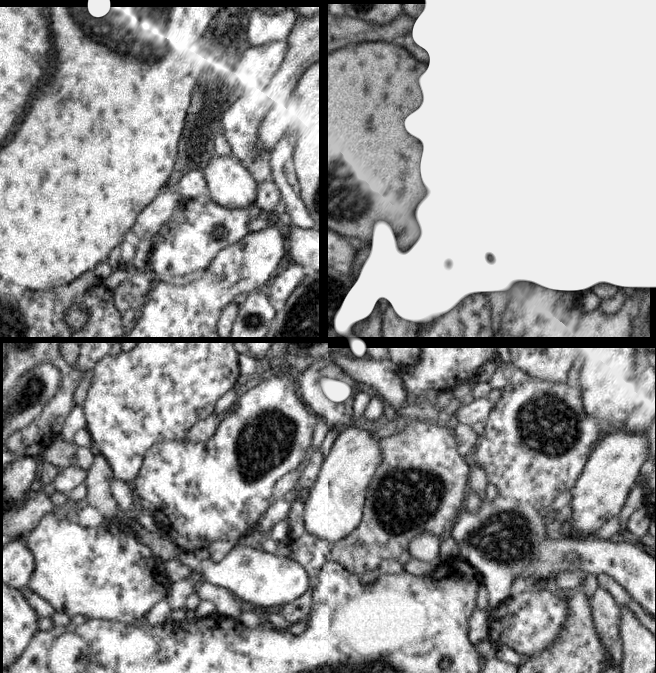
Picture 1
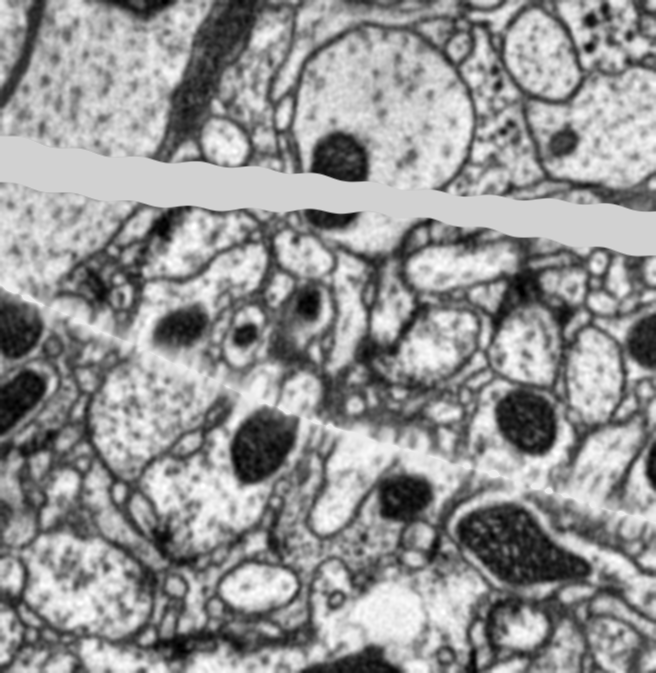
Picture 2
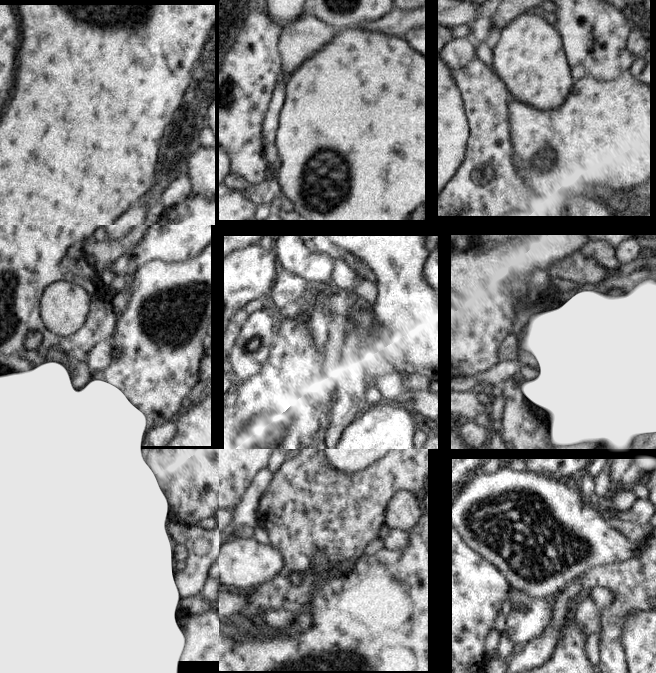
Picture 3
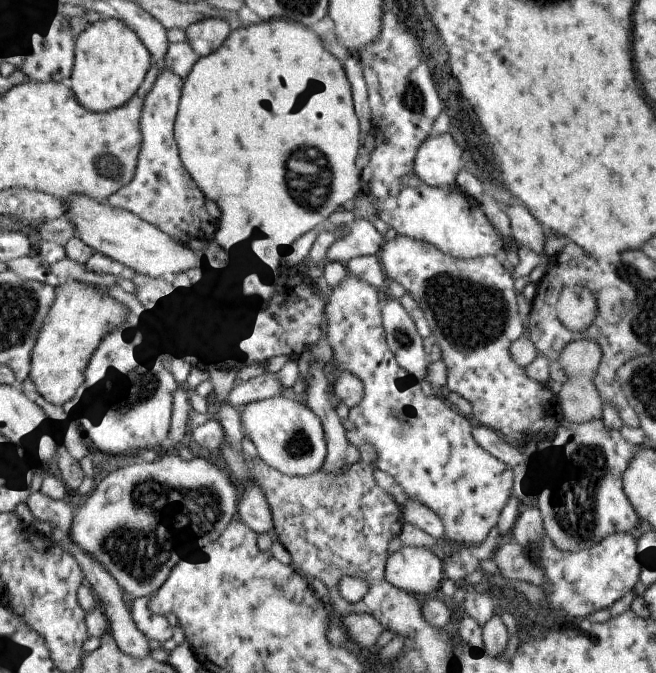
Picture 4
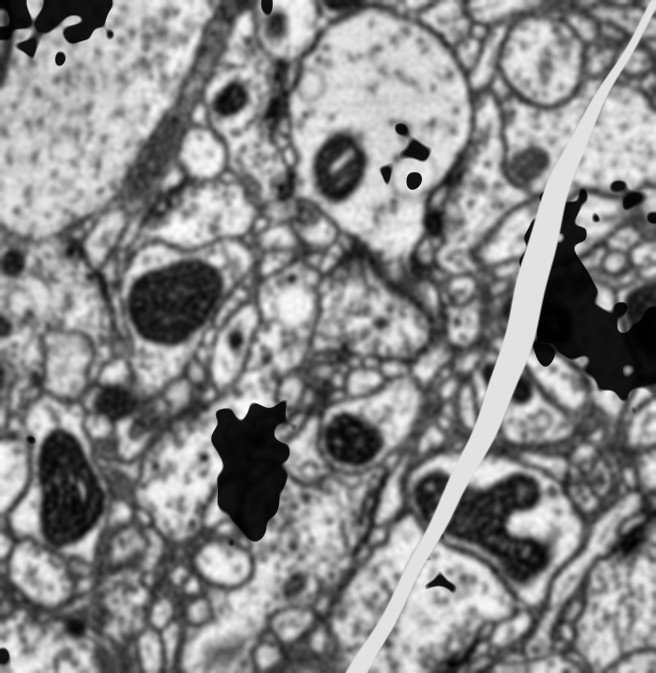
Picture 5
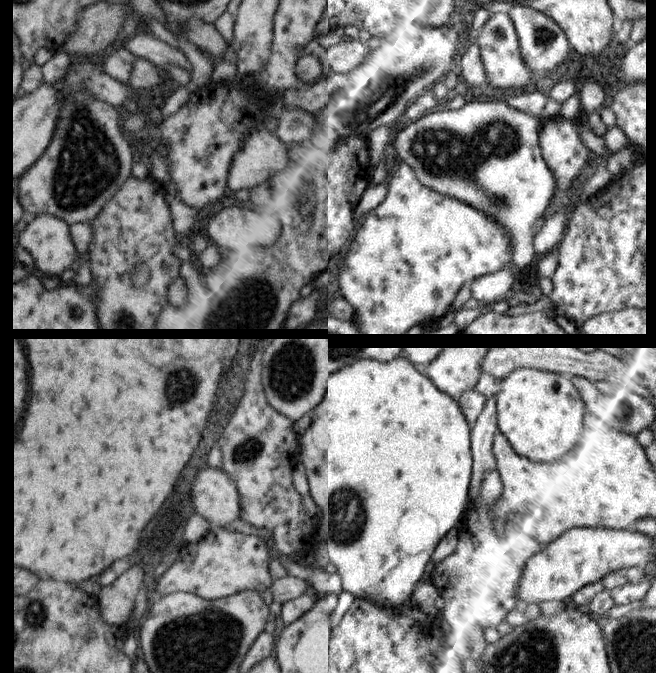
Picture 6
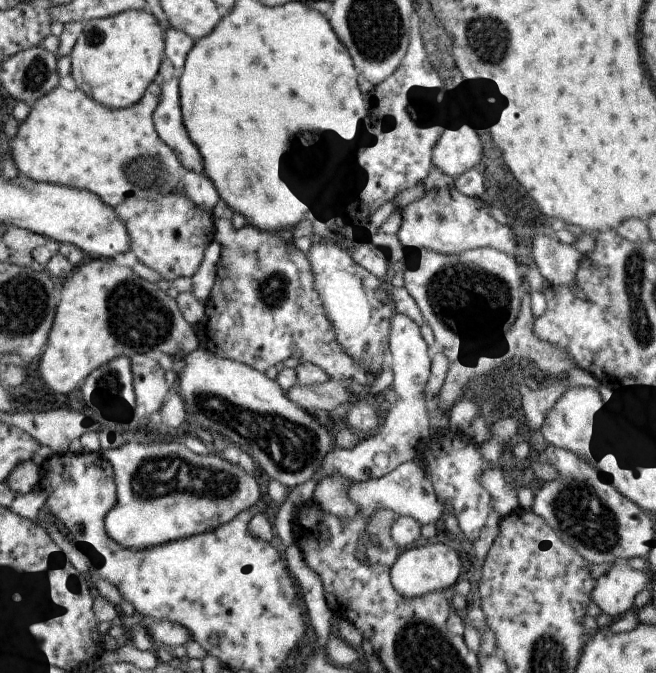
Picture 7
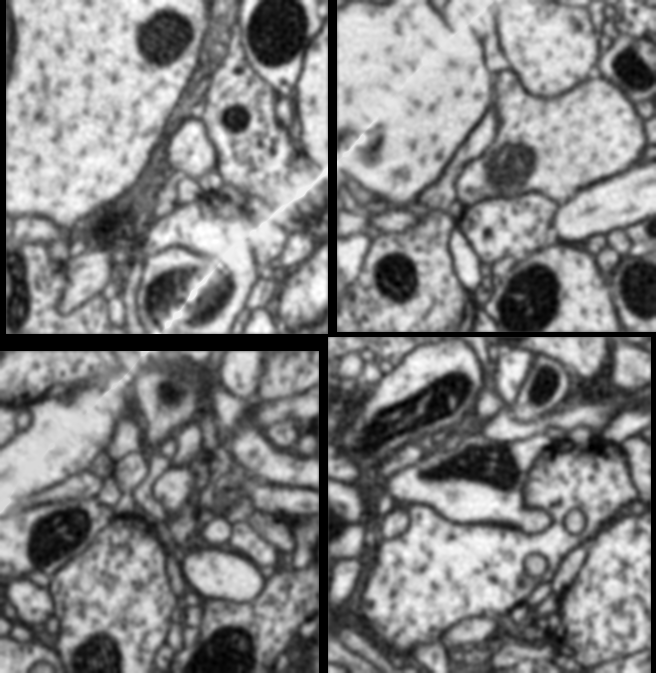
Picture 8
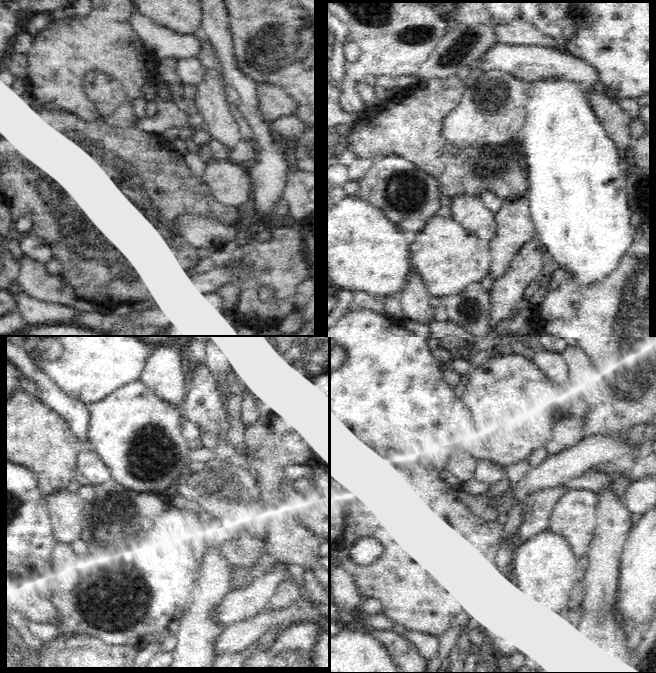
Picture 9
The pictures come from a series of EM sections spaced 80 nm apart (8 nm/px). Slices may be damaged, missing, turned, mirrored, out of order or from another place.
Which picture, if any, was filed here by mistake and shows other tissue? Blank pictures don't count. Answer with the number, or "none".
9

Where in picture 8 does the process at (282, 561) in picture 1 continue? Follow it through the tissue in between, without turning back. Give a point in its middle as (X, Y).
(214, 574)

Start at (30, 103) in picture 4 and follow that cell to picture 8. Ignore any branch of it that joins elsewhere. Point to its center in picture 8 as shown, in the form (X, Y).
(555, 146)

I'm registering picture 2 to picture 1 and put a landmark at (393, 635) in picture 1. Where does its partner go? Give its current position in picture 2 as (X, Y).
(395, 626)

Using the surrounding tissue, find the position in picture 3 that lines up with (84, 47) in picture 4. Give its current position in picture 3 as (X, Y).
(557, 43)

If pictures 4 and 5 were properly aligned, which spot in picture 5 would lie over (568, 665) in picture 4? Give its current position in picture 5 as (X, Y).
(81, 662)

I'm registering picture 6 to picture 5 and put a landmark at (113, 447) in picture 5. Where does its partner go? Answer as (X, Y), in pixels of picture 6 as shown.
(132, 112)

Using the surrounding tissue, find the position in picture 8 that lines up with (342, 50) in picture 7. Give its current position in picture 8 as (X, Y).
(313, 54)

